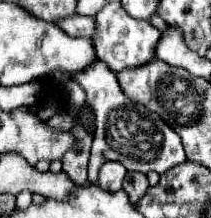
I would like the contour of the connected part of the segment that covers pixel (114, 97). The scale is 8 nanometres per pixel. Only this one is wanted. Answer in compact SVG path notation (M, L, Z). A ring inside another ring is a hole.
M102 61L94 65L94 69L86 69L86 73L74 73L72 77L78 81L86 95L88 95L88 105L94 109L96 115L96 133L94 133L94 143L90 151L90 165L88 165L88 181L96 183L98 169L106 161L118 161L122 163L128 171L140 171L140 173L166 173L170 167L184 163L184 149L180 143L180 137L168 127L158 115L148 111L144 105L138 105L130 101L116 79L116 73L108 69ZM162 151L162 163L152 163L158 159Z

